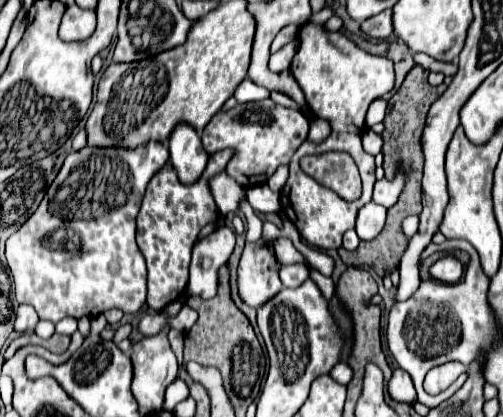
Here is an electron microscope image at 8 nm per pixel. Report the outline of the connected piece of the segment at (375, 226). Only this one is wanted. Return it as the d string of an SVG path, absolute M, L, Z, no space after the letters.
M367 203L359 215L357 215L357 225L355 231L359 235L361 241L371 241L375 239L383 227L385 227L385 219L387 219L387 209L377 205L377 203Z

